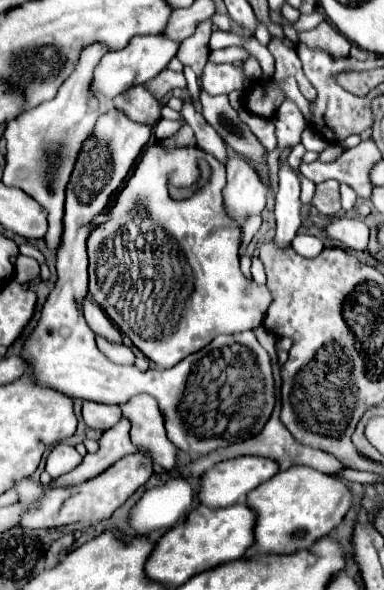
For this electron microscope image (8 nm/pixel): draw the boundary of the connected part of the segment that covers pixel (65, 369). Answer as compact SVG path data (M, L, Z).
M111 109L107 115L103 115L103 119L99 119L95 127L95 135L91 135L91 139L87 139L87 143L83 145L83 151L79 153L75 171L71 173L71 181L67 185L63 239L57 249L57 283L41 311L39 325L35 327L31 337L25 341L25 359L29 363L29 371L35 375L39 383L43 383L45 387L63 391L65 395L71 395L71 397L89 399L95 403L109 403L109 405L123 405L139 393L147 393L155 397L165 417L165 429L167 429L171 443L177 449L197 457L197 455L207 455L219 447L227 447L231 443L249 439L251 435L257 435L273 413L275 381L271 375L271 359L267 351L257 343L257 337L253 335L253 331L219 335L211 345L185 357L171 369L149 367L147 371L139 371L135 365L117 365L109 361L97 349L95 335L87 327L83 311L81 311L81 301L87 295L87 247L85 243L93 229L91 221L93 217L107 211L113 195L123 185L127 173L131 171L133 163L137 161L137 157L141 155L149 139L151 139L151 127L143 127L141 123L131 123L131 119L123 119L119 111Z

